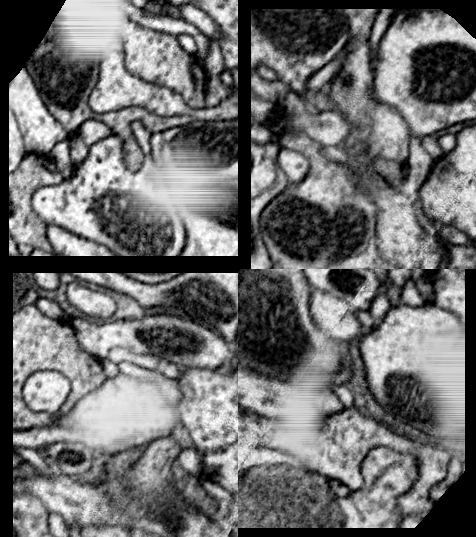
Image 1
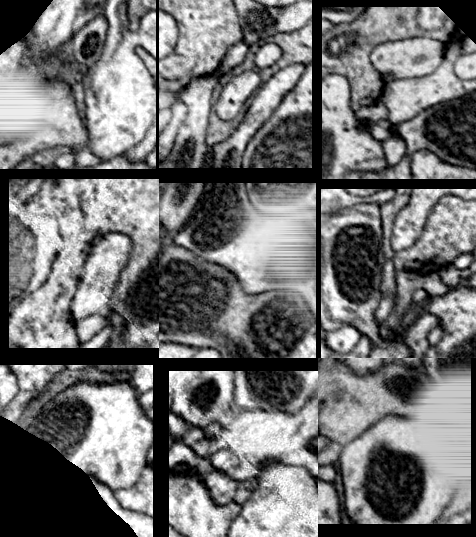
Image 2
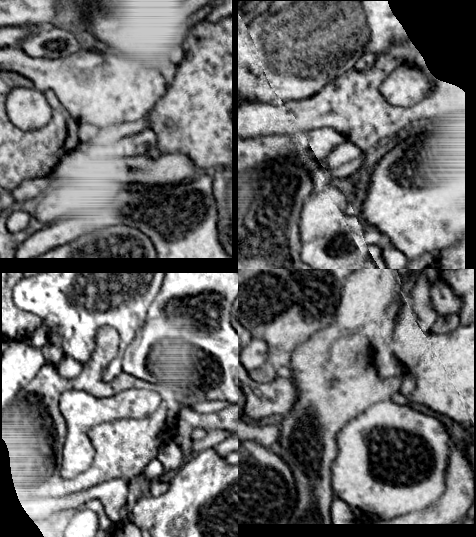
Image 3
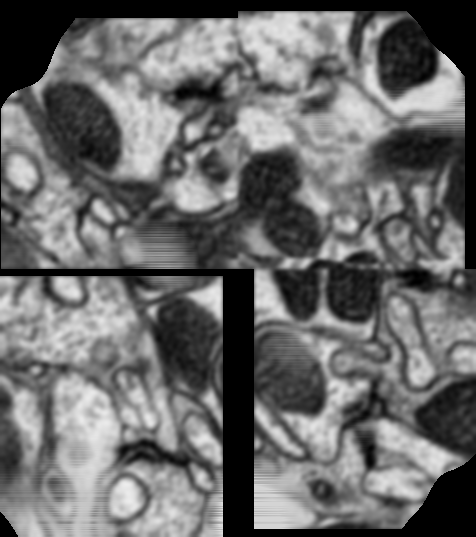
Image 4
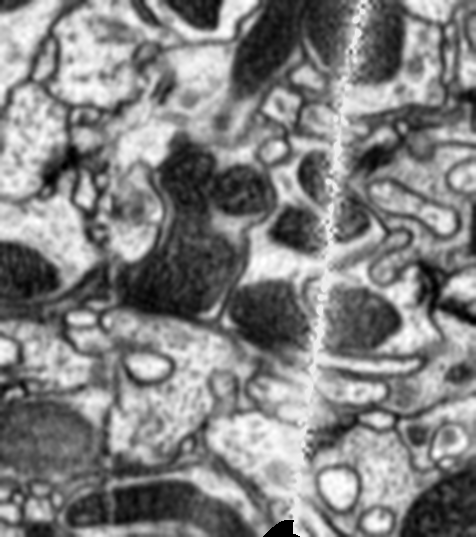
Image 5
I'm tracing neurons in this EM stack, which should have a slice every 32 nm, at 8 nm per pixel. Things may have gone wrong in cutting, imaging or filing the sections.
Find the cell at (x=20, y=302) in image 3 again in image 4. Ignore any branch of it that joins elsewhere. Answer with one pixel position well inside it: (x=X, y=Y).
(x=289, y=369)

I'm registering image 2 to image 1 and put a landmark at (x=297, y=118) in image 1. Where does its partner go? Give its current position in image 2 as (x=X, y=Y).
(x=388, y=354)

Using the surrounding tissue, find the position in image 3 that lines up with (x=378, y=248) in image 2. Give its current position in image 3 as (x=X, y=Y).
(x=164, y=381)

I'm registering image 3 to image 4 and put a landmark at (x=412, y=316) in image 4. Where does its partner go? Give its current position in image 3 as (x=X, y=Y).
(x=133, y=414)

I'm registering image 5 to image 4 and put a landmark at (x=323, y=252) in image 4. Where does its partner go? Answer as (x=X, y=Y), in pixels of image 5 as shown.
(x=276, y=185)

